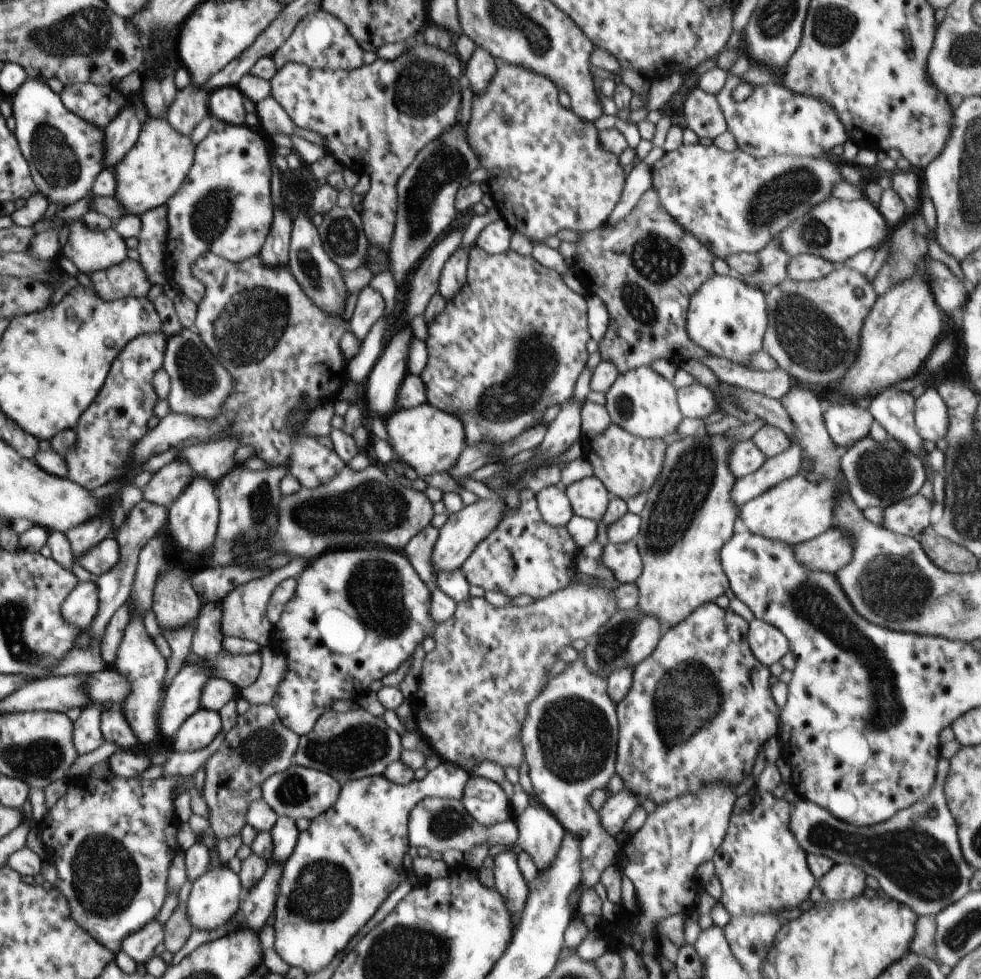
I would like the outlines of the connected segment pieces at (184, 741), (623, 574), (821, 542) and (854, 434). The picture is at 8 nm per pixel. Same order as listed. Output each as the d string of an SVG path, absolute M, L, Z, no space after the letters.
M200 708L188 718L170 744L175 752L193 752L206 748L221 732L219 712Z
M634 541L603 548L602 562L608 568L615 580L623 584L636 583L643 570L640 552Z
M833 526L821 536L798 544L794 556L812 571L835 574L850 562L854 554L854 540Z
M863 404L825 405L823 420L832 441L844 449L869 436L875 421Z

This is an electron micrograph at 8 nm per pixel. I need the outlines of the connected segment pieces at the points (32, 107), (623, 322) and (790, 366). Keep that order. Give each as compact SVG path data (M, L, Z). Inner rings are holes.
M27 79L8 96L16 121L14 135L20 151L29 163L30 174L38 191L49 203L67 204L91 193L94 180L104 168L104 132L69 112L42 80Z
M650 187L630 214L618 226L600 226L589 233L579 233L576 243L578 254L574 262L575 275L592 295L601 297L610 320L606 334L599 342L599 353L604 361L614 363L619 373L633 368L650 367L655 360L670 360L676 364L712 356L694 344L687 332L687 312L690 298L702 282L712 278L715 256L690 232L682 230L678 222L662 208L660 197Z
M836 266L830 274L811 282L784 280L765 293L768 325L763 339L763 351L768 353L779 368L782 368L794 383L816 384L827 389L844 380L848 368L860 352L861 330L866 316L877 300L874 285L858 270L847 266Z

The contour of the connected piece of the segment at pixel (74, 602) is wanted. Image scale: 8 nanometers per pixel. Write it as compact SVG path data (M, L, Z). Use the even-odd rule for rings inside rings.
M82 582L78 584L62 604L60 614L70 626L85 631L92 624L98 612L98 586L96 583Z

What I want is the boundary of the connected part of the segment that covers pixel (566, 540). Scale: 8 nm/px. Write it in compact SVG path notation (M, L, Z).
M521 490L519 500L516 509L506 506L498 528L490 530L486 539L474 546L474 552L466 558L461 570L468 584L485 592L501 592L509 598L524 594L542 600L571 584L579 548L566 527L549 526L542 519L531 490Z

